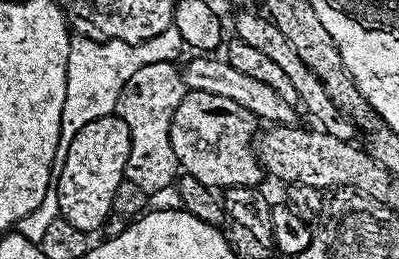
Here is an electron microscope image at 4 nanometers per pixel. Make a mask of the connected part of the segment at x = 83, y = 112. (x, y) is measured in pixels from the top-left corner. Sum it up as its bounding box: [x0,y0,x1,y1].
[54,28,187,173]

